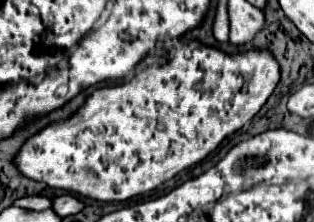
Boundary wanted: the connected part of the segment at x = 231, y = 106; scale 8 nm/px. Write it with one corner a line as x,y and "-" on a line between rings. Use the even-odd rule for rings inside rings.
190,41
190,45
184,43
162,67
138,71
134,77
126,79
122,87
94,91
86,99
86,105
68,121
52,123
30,137
16,155
16,165
22,175
44,181
54,189
72,191
98,201
126,201
156,189
176,173
200,163
260,111
278,81
280,67
270,51
226,55
220,49

